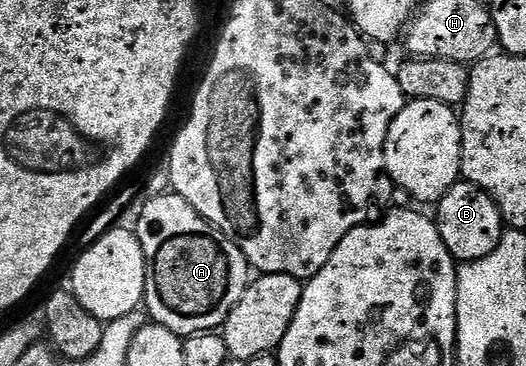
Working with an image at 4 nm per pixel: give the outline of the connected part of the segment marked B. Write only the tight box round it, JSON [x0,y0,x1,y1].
[435,180,503,264]

